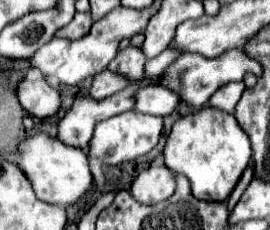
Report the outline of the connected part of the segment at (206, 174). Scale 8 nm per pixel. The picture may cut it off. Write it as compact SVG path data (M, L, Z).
M200 108L174 122L164 146L164 160L170 170L184 174L190 180L196 200L224 202L236 188L242 172L252 156L246 132L236 124L236 118L214 108Z

